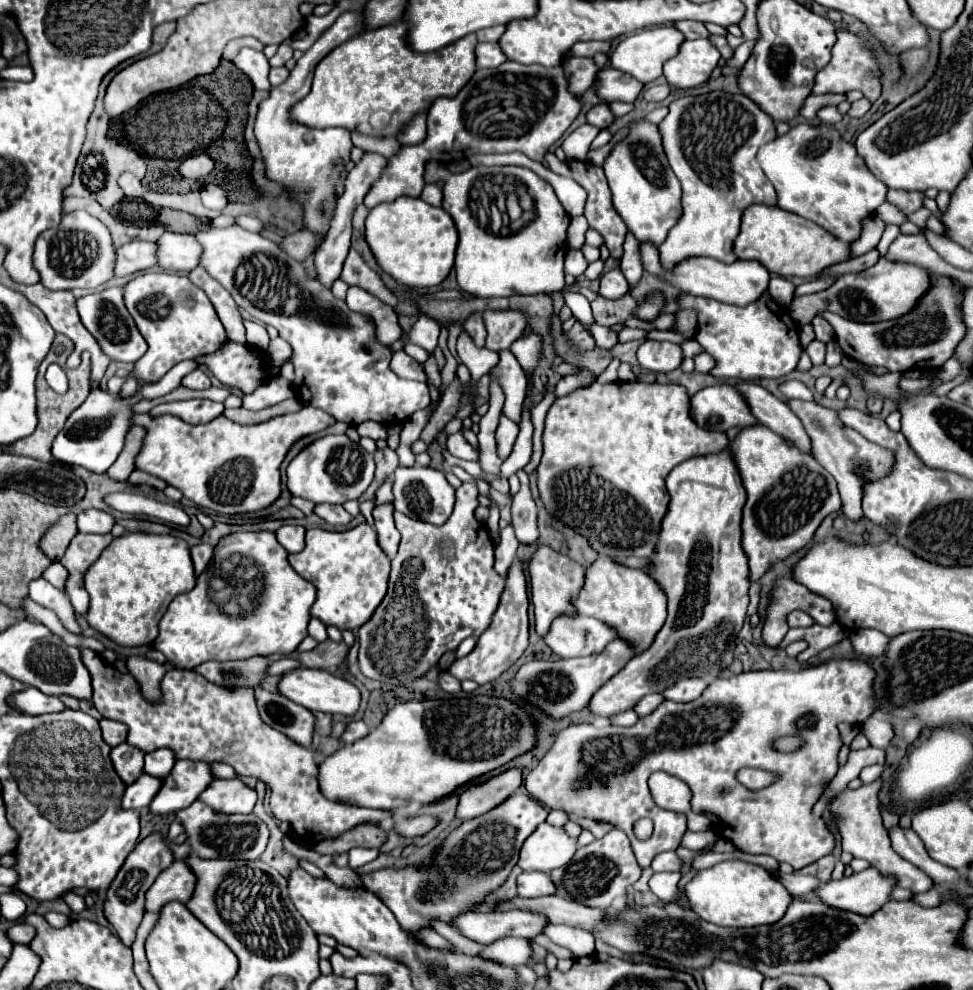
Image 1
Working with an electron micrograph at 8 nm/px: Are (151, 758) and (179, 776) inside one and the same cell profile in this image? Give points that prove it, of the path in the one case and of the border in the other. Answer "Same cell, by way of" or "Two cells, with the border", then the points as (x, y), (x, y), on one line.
Two cells, with the border (161, 780), (164, 777), (166, 777), (166, 775), (168, 775), (168, 773), (170, 773), (170, 771), (174, 768), (174, 765), (176, 764), (177, 760)

